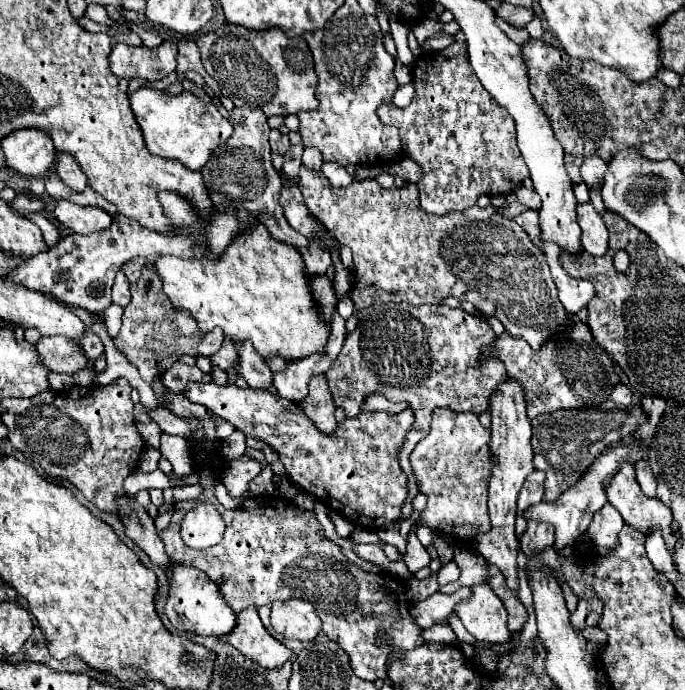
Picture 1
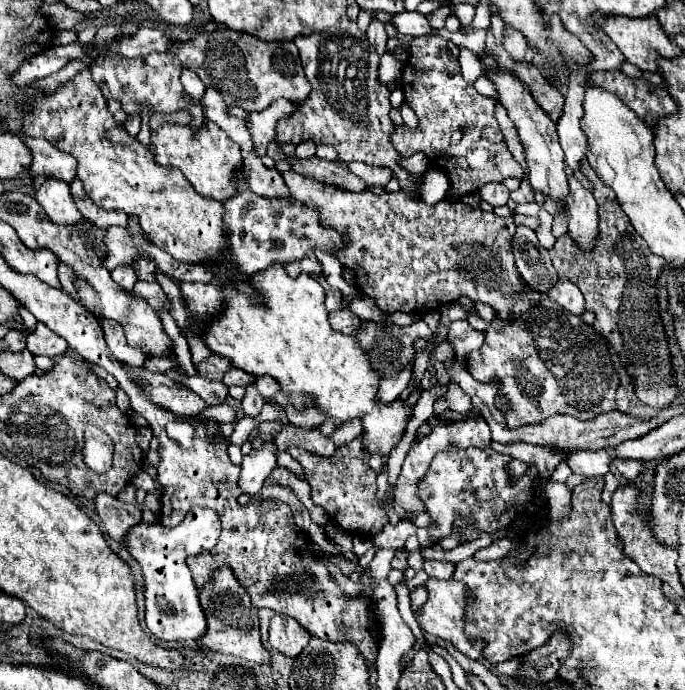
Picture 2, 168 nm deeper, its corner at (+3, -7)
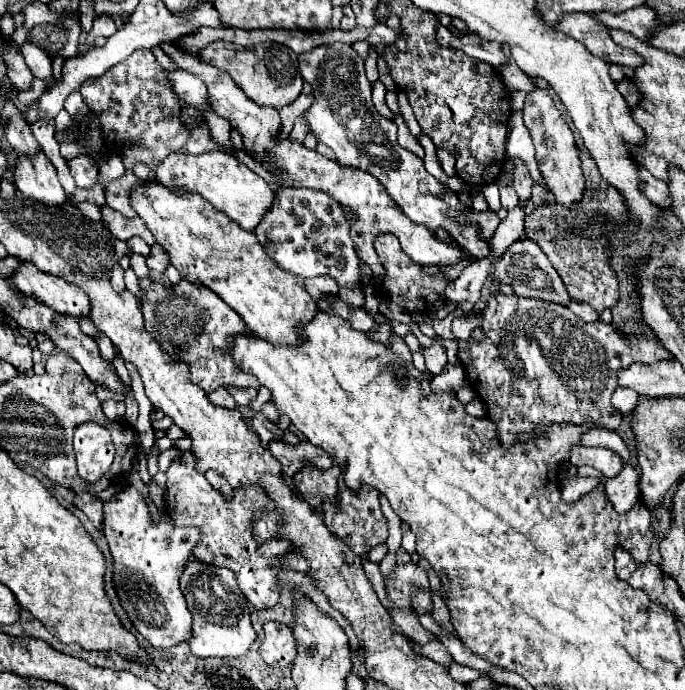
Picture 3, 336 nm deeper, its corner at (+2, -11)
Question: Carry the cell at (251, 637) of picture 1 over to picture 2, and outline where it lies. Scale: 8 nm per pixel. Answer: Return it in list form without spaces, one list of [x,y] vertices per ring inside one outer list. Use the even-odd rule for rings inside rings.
[[[221,568],[217,578],[209,586],[199,590],[199,598],[201,598],[203,612],[207,616],[207,632],[201,638],[203,646],[207,646],[213,652],[233,654],[237,658],[243,658],[255,664],[263,664],[263,666],[271,664],[271,652],[265,650],[261,644],[257,610],[251,606],[249,596],[241,588],[241,584],[237,584],[229,568]]]

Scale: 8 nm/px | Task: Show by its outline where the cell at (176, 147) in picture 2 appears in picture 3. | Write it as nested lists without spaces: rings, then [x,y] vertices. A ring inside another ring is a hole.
[[[220,150],[204,152],[200,156],[174,152],[156,168],[156,178],[174,194],[200,194],[218,212],[228,214],[234,222],[250,232],[254,232],[256,226],[262,222],[262,216],[270,210],[276,196],[274,190],[246,164],[242,164],[236,156]]]

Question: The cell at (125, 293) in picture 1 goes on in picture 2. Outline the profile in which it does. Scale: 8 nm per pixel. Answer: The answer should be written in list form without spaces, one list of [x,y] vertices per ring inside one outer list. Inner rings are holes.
[[[119,266],[111,272],[111,278],[121,286],[125,288],[125,292],[131,292],[135,282],[137,282],[137,276],[135,276],[135,270],[131,266]]]

